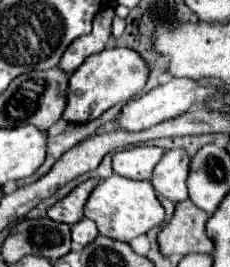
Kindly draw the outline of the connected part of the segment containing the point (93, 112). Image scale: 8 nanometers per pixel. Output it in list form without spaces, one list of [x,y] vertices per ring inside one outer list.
[[[124,47],[116,49],[104,49],[102,53],[96,53],[88,57],[68,79],[68,91],[66,91],[66,109],[62,113],[62,119],[68,123],[88,123],[98,119],[106,109],[110,109],[116,103],[126,103],[130,97],[142,91],[148,79],[148,65],[142,61],[142,57]]]

